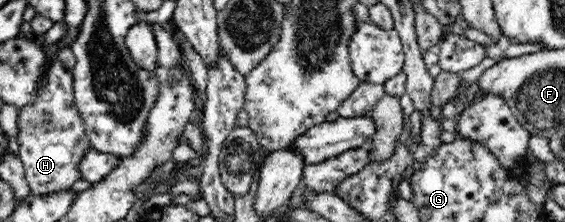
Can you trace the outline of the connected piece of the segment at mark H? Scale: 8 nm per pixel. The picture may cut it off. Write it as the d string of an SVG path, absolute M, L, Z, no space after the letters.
M55 58L48 65L37 97L31 105L18 111L18 155L31 194L35 196L67 191L79 179L79 161L83 159L84 151L91 147L73 101L73 83L71 71L65 70L61 61Z

